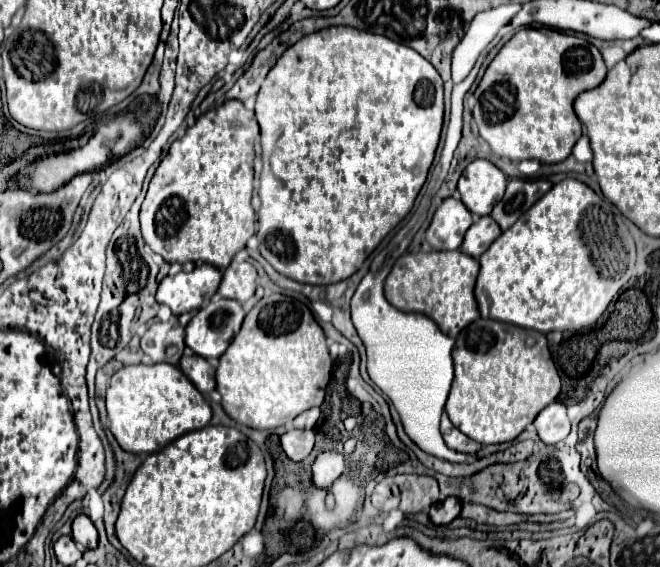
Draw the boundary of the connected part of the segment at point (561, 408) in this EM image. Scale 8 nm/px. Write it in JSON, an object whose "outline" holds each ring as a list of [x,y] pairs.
{"outline":[[[552,402],[534,420],[538,436],[544,444],[556,444],[570,434],[570,420],[566,416],[566,406]]]}

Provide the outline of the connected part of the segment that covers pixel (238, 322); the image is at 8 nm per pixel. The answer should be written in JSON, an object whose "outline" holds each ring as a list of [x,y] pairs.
{"outline":[[[220,298],[202,306],[186,326],[186,346],[206,360],[220,358],[240,330],[244,316],[246,312],[236,300]]]}

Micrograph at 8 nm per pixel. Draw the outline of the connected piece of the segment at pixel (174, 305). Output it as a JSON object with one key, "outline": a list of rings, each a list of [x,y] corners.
{"outline":[[[198,264],[190,272],[178,272],[176,276],[166,276],[160,286],[156,300],[170,306],[170,310],[180,316],[190,310],[198,310],[208,302],[220,286],[222,270],[212,264]]]}

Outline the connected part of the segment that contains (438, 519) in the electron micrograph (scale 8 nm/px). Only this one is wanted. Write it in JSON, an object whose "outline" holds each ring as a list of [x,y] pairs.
{"outline":[[[456,498],[440,500],[440,502],[432,504],[432,508],[430,508],[430,512],[428,512],[432,524],[436,524],[436,526],[450,524],[458,514],[460,514],[460,502],[458,502]]]}

